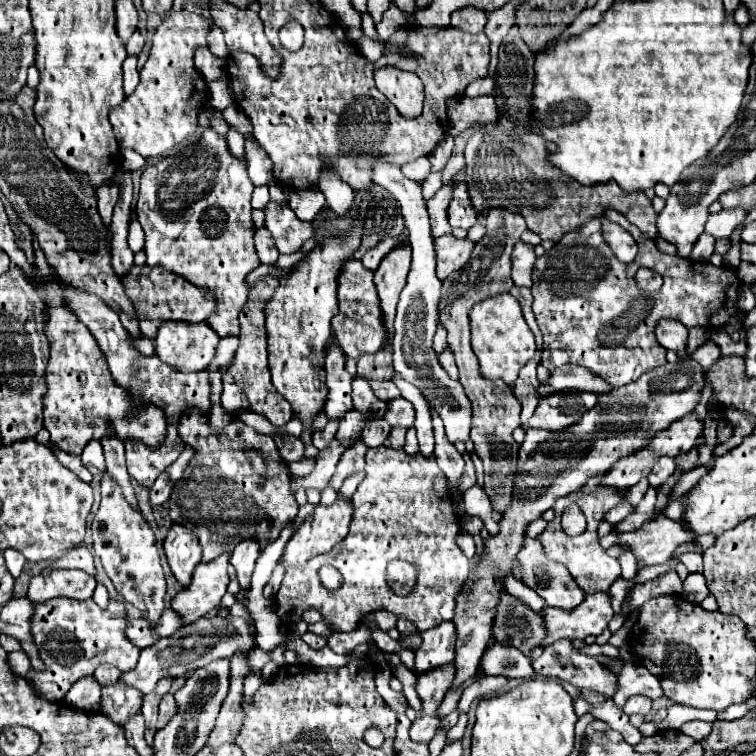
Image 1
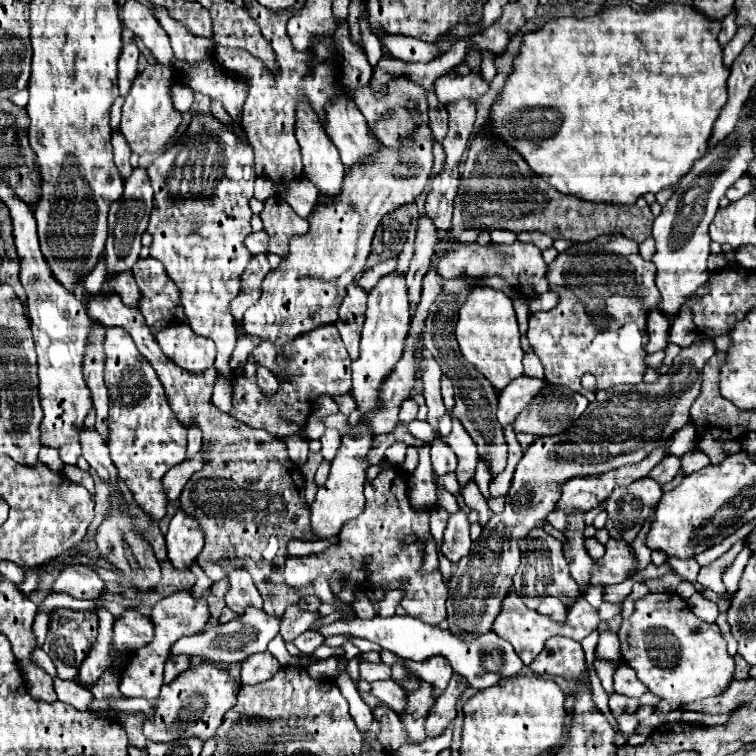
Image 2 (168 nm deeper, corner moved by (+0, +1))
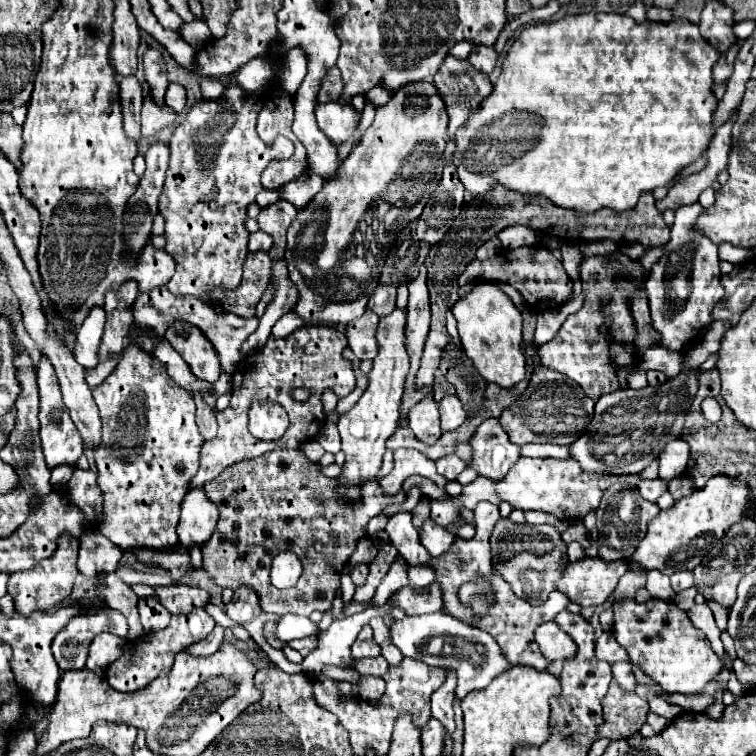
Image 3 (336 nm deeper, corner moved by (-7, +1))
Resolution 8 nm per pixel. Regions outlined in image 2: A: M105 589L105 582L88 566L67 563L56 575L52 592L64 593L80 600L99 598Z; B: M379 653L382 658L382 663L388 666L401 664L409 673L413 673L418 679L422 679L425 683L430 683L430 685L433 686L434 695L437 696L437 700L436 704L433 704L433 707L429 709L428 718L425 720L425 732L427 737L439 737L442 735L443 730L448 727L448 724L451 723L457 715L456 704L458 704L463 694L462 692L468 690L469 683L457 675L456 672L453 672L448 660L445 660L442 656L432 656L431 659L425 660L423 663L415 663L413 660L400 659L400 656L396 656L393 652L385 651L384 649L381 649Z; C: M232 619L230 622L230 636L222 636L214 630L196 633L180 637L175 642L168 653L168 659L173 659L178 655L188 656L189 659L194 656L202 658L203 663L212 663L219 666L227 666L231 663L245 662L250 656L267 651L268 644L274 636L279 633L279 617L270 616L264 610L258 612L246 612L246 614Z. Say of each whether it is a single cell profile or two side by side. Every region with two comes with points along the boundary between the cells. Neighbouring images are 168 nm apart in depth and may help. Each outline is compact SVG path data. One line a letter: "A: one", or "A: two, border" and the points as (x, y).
A: one
B: two, border (453, 672), (447, 686), (439, 697)
C: one

